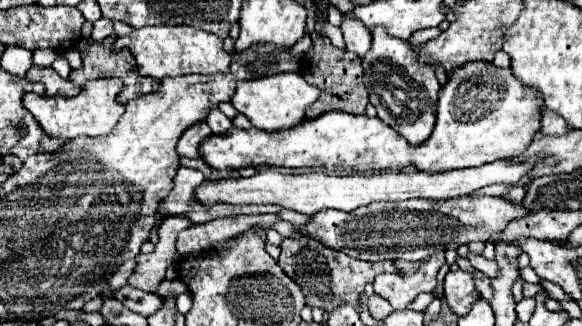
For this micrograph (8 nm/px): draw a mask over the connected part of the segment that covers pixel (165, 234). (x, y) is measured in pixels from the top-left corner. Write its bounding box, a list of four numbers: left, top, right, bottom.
[128,217,192,293]

